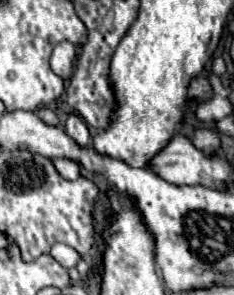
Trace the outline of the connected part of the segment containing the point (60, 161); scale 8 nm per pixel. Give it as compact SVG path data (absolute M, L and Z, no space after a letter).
M56 158L54 166L60 172L60 176L66 178L66 180L80 178L80 164L74 162L74 160L70 160L70 158Z

